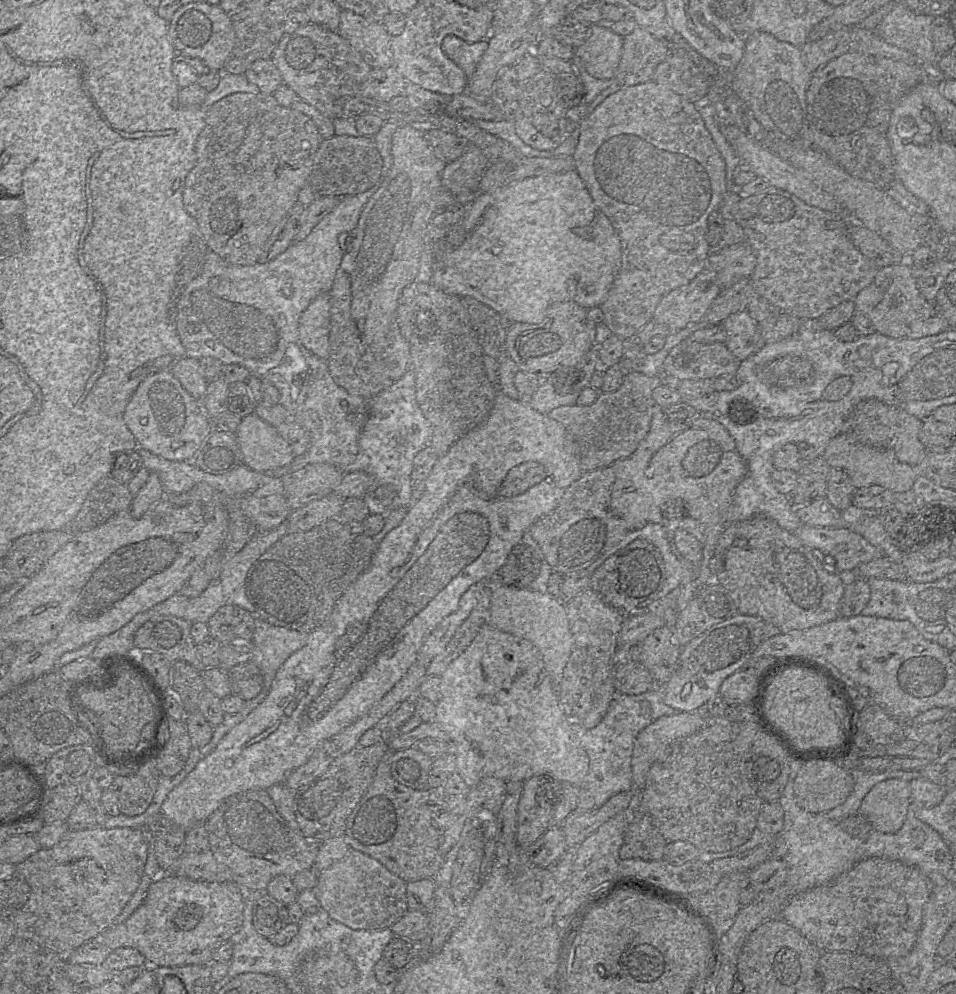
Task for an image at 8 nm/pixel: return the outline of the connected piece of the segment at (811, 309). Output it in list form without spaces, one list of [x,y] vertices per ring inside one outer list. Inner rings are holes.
[[[769,187],[764,192],[741,197],[728,191],[718,209],[724,220],[732,219],[743,229],[745,241],[756,256],[756,267],[750,276],[755,293],[767,300],[781,313],[798,319],[819,319],[842,302],[855,299],[858,293],[875,279],[878,267],[853,244],[843,217],[811,206],[794,195]]]

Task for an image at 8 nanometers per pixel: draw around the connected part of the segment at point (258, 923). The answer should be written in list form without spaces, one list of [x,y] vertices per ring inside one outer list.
[[[266,891],[263,892],[253,907],[255,930],[263,937],[270,939],[289,923],[287,907]]]

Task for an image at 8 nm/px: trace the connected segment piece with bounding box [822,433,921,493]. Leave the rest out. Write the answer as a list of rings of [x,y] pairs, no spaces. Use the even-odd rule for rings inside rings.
[[[846,433],[837,435],[829,442],[822,458],[831,468],[843,470],[855,489],[881,487],[902,493],[911,490],[916,478],[921,476],[920,463],[915,466],[902,463],[892,450],[866,446]]]

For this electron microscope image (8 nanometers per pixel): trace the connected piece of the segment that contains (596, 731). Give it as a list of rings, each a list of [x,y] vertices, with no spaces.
[[[656,683],[653,689],[639,695],[627,695],[615,691],[602,720],[591,729],[580,727],[581,746],[589,757],[589,771],[582,787],[592,792],[595,808],[600,808],[619,792],[632,793],[634,790],[631,759],[638,733],[659,717],[680,712],[664,702],[664,695],[665,684],[661,683]]]

